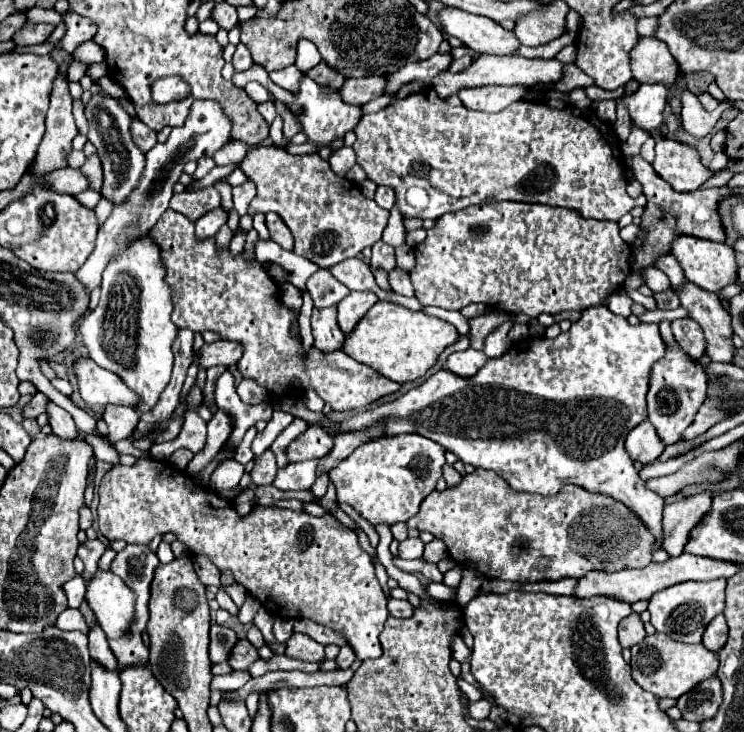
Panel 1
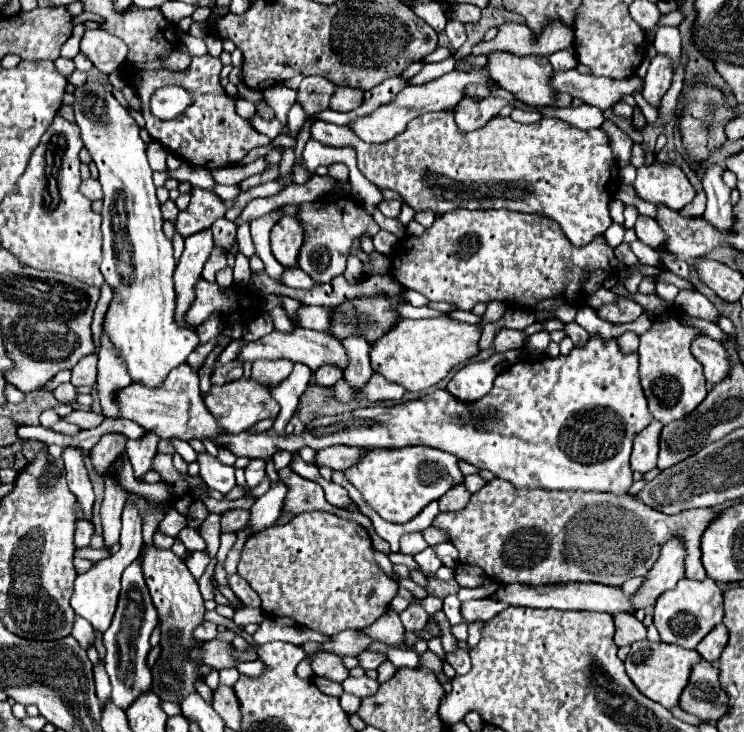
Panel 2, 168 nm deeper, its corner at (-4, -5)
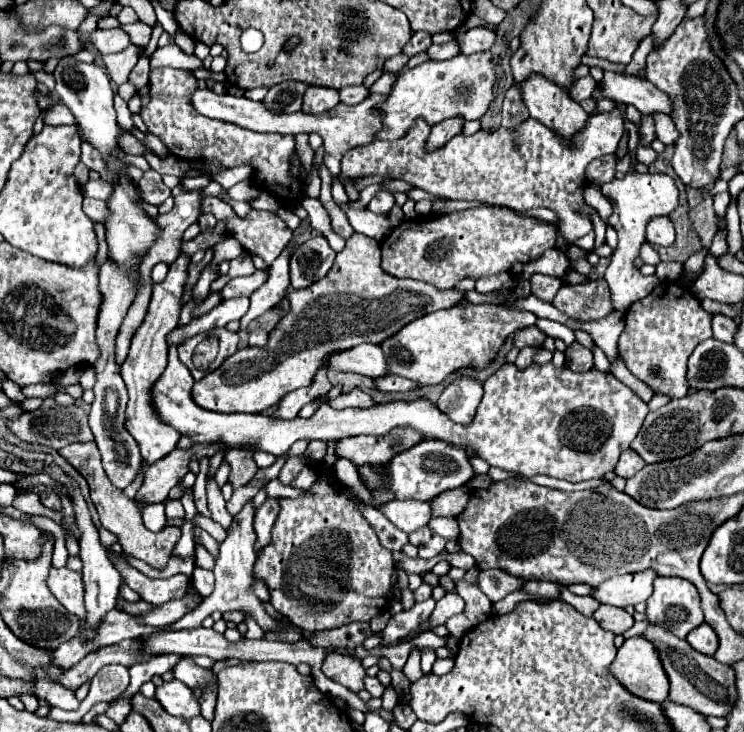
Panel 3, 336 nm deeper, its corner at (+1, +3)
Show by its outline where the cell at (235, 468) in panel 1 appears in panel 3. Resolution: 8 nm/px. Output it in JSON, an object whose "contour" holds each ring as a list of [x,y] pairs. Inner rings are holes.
{"contour":[[[214,476],[208,478],[208,482],[206,482],[206,492],[208,492],[208,508],[210,508],[210,512],[212,512],[212,518],[214,518],[218,524],[222,524],[224,528],[228,528],[230,522],[232,522],[232,516],[226,512],[226,502],[224,502],[224,498],[222,498],[220,486],[218,486],[218,482],[216,482]]]}

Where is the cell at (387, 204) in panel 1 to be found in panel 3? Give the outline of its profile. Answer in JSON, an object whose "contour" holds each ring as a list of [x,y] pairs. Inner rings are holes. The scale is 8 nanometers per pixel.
{"contour":[[[382,190],[382,192],[378,192],[378,194],[370,200],[368,210],[374,212],[374,214],[388,214],[392,206],[394,206],[394,196],[392,196],[390,192]]]}

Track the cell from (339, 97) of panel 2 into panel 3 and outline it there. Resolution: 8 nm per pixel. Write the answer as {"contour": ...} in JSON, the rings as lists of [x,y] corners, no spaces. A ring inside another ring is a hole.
{"contour":[[[308,88],[306,96],[304,96],[302,110],[308,114],[322,114],[322,112],[334,108],[336,104],[340,104],[338,90],[334,90],[334,88]]]}

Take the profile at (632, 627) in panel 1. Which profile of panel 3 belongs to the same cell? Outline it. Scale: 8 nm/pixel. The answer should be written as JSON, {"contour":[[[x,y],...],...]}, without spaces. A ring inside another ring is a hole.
{"contour":[[[600,606],[600,608],[594,612],[594,618],[596,618],[596,622],[598,622],[604,630],[610,630],[610,632],[614,632],[614,634],[624,634],[628,628],[634,626],[632,614],[628,614],[628,612],[622,610],[622,608],[614,608],[614,606]]]}

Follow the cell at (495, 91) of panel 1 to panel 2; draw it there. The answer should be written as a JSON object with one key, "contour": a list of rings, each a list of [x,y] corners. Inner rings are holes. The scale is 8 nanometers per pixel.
{"contour":[[[489,96],[487,100],[461,100],[455,110],[455,124],[459,132],[473,132],[485,126],[505,104],[507,100],[497,96]]]}

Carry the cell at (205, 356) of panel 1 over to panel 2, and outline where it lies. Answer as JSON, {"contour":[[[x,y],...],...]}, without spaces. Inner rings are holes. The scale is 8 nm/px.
{"contour":[[[295,328],[293,332],[277,332],[273,330],[271,334],[263,336],[261,340],[255,340],[251,344],[247,344],[241,354],[241,360],[257,360],[257,358],[267,358],[267,360],[279,360],[279,358],[287,358],[293,364],[301,362],[305,364],[311,372],[315,372],[321,366],[335,366],[339,370],[345,370],[349,364],[349,356],[343,348],[343,344],[339,340],[335,340],[333,336],[325,334],[325,332],[315,332],[315,330],[307,330],[307,328]]]}

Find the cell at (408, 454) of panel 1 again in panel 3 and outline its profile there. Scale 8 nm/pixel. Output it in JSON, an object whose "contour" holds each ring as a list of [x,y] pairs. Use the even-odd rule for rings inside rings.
{"contour":[[[422,440],[416,446],[396,454],[386,466],[360,466],[360,476],[368,488],[388,488],[396,500],[432,500],[434,496],[464,486],[474,470],[470,466],[470,456],[462,448],[454,448],[442,440]]]}

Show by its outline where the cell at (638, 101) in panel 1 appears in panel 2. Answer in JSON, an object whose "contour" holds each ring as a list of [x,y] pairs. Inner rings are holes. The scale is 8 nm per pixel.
{"contour":[[[657,54],[647,70],[645,76],[645,90],[643,96],[649,104],[659,106],[659,100],[663,98],[663,94],[669,90],[671,86],[671,76],[673,76],[673,68],[671,68],[671,58],[665,54]]]}

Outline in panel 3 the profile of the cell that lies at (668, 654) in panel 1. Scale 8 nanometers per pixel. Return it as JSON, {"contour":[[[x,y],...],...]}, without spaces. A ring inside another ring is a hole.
{"contour":[[[628,638],[610,666],[612,674],[636,696],[652,702],[668,698],[668,676],[654,644],[646,638]]]}

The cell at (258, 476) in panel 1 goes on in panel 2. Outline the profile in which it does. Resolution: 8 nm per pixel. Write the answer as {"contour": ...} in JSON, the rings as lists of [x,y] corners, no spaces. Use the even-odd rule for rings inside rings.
{"contour":[[[251,460],[245,468],[245,478],[247,478],[247,486],[255,488],[263,478],[265,478],[265,462],[263,460]]]}

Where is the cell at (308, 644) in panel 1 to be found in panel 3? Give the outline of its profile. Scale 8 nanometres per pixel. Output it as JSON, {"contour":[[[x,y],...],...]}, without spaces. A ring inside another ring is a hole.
{"contour":[[[330,652],[326,654],[324,658],[324,664],[322,664],[322,672],[334,680],[334,682],[340,682],[342,686],[346,686],[348,690],[352,692],[358,692],[364,688],[362,684],[362,678],[366,676],[362,664],[358,658],[354,656],[342,656],[338,652]]]}

